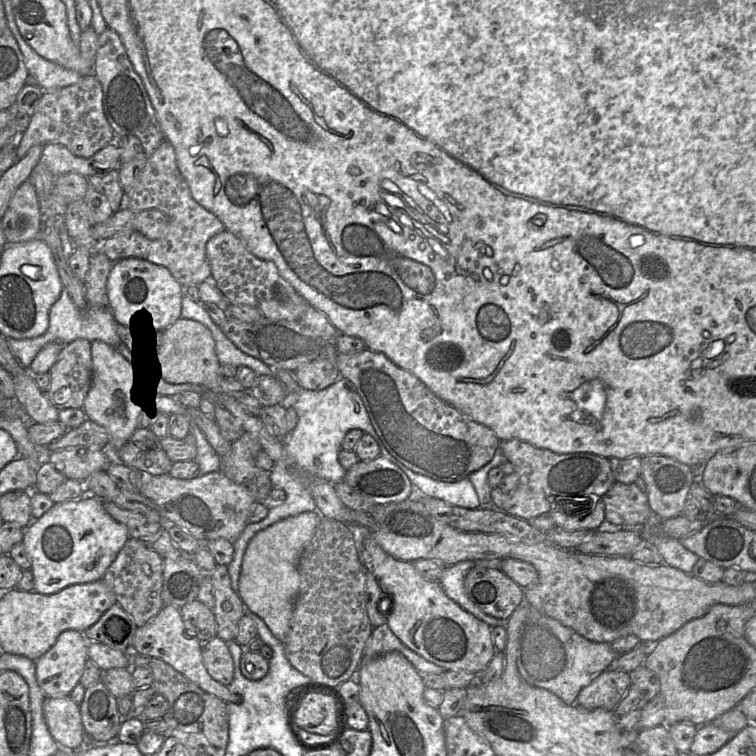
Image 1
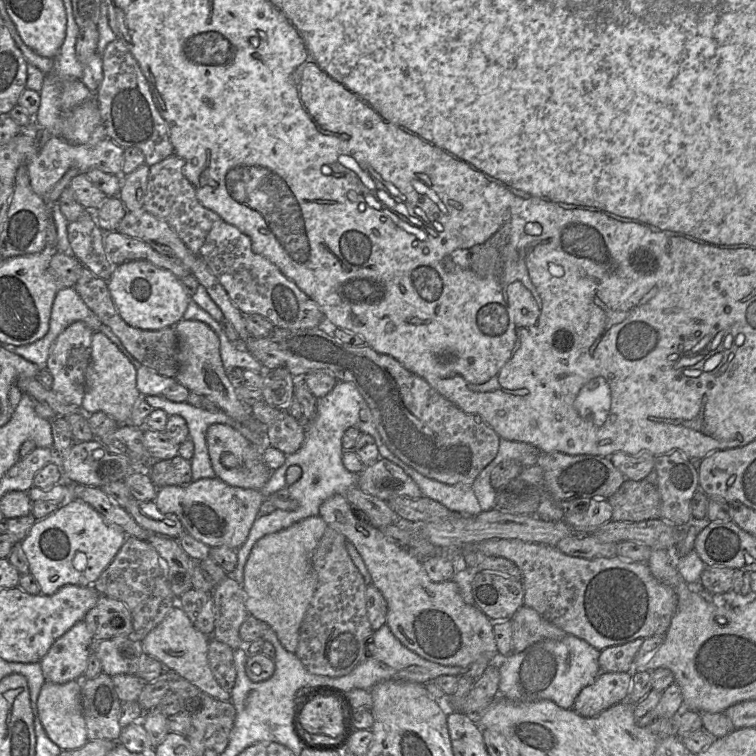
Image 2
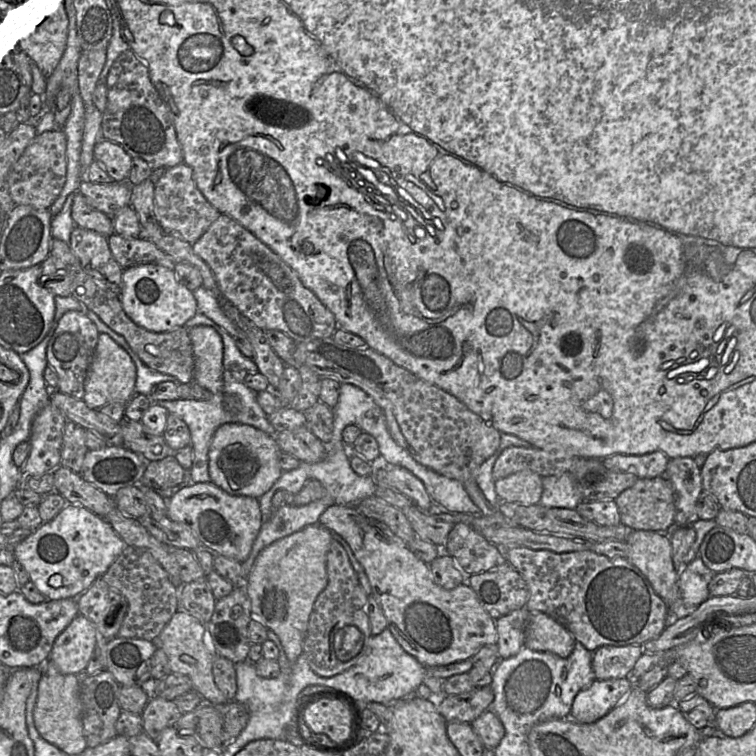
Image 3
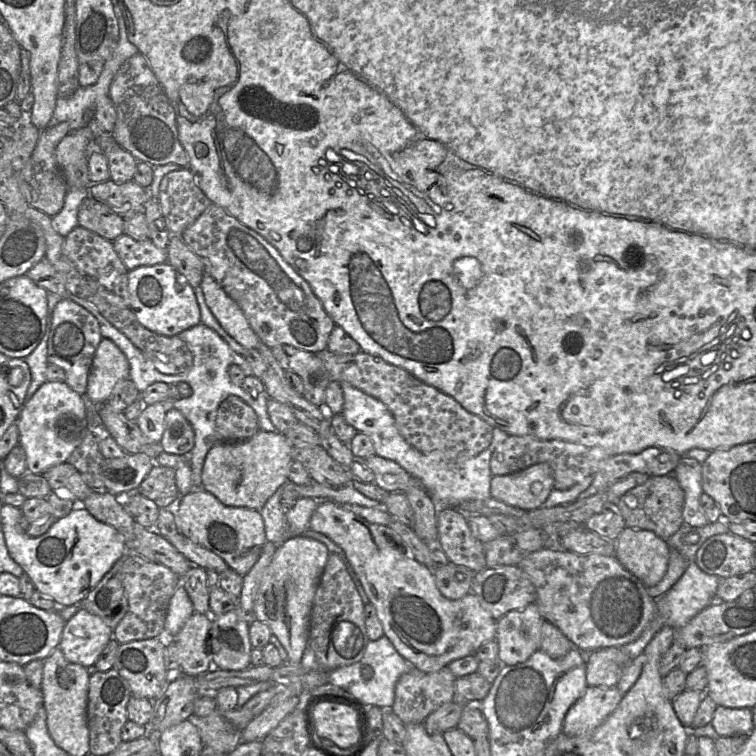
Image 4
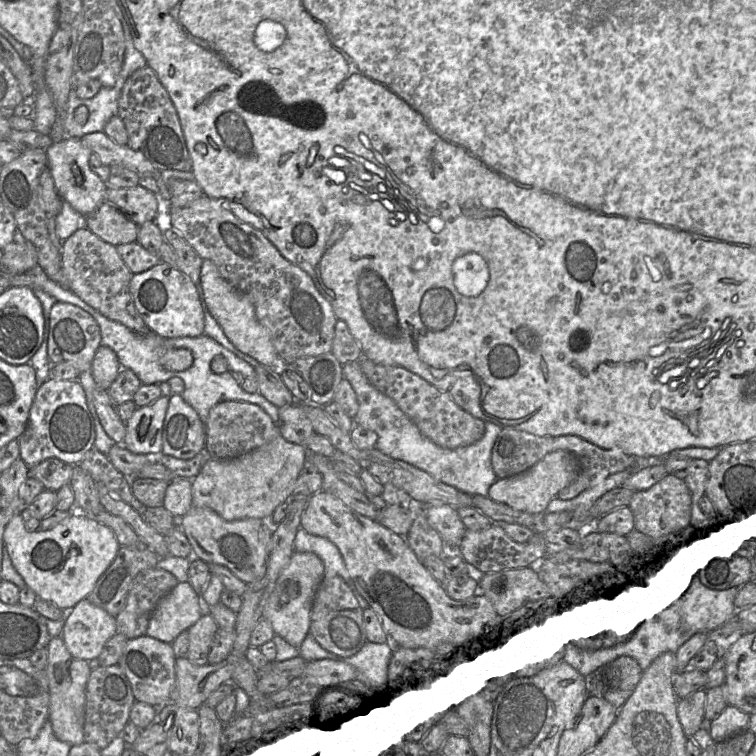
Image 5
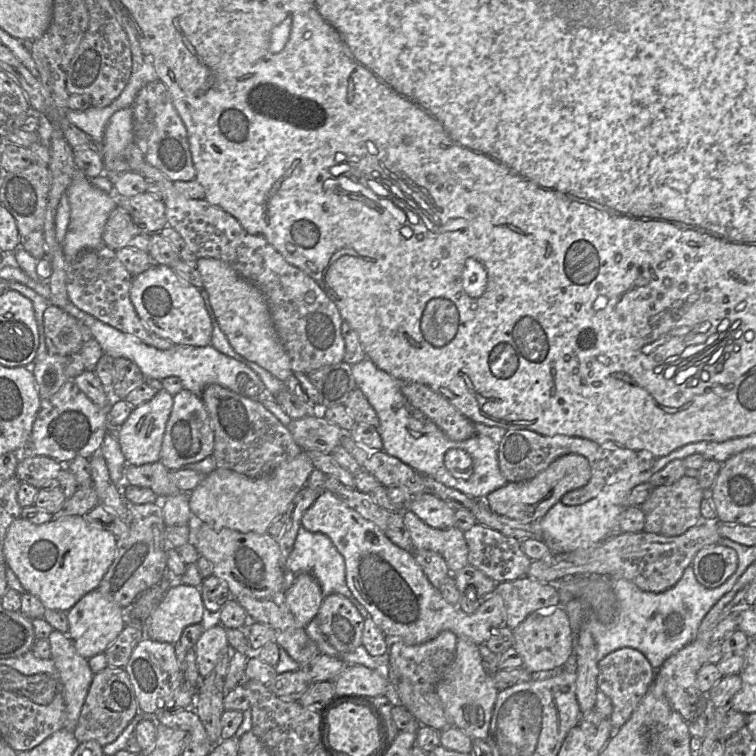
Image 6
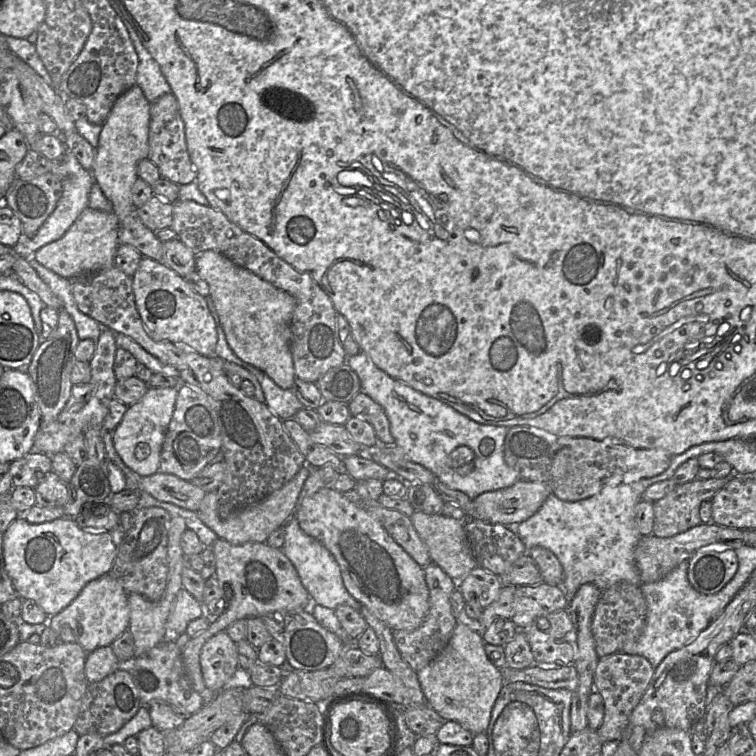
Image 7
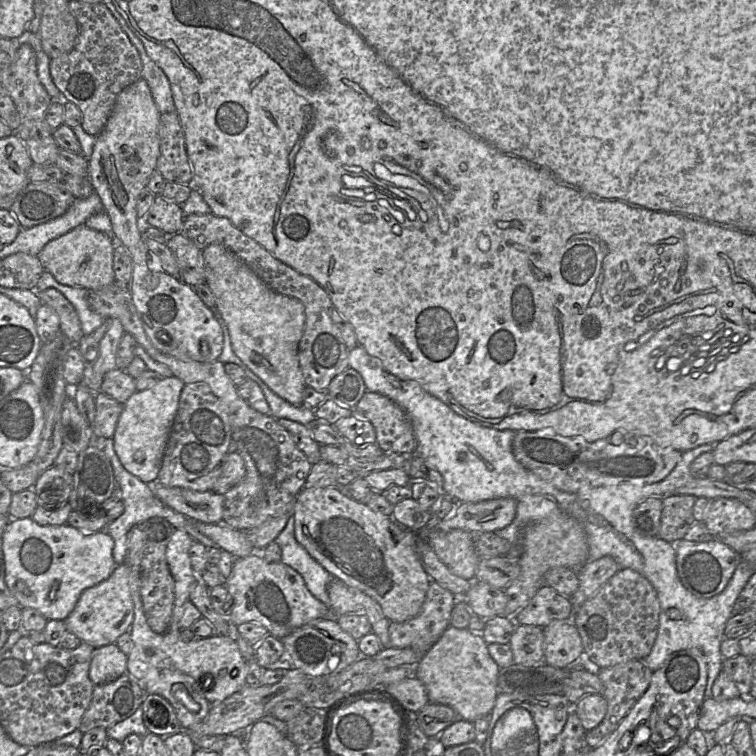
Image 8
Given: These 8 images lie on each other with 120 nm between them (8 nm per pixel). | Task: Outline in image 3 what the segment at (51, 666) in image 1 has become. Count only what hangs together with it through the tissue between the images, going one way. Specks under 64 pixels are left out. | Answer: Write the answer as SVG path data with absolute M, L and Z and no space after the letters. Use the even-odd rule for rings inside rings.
M78 614L55 639L49 661L62 674L85 674L100 642L94 624Z

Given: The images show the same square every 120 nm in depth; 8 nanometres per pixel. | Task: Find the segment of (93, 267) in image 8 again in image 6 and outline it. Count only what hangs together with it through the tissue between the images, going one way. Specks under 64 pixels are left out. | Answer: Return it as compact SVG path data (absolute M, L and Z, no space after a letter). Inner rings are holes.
M82 171L66 190L71 208L70 223L62 245L66 260L73 259L82 250L99 249L105 245L102 234L110 213L118 206L116 196L95 187Z

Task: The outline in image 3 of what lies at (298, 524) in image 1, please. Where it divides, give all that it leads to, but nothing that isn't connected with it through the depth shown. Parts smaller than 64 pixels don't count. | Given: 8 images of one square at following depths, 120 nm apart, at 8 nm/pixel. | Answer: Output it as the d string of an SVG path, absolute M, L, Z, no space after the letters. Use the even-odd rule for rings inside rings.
M319 523L306 526L263 548L243 583L243 589L250 600L252 619L257 619L278 636L290 663L295 663L303 652L303 643L314 603L317 596L327 586L326 557L331 542L330 529Z

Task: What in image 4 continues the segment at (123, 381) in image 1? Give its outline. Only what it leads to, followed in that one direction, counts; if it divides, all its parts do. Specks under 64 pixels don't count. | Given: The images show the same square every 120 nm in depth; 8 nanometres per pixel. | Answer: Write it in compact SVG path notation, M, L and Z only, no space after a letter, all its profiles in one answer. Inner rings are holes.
M102 338L88 376L87 397L96 405L106 403L115 385L129 378L129 371L125 354L112 340Z

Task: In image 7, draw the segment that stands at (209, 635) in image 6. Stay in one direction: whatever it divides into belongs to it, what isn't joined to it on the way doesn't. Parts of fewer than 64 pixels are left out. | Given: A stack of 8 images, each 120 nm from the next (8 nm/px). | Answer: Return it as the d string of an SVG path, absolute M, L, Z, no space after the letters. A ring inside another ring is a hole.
M226 631L209 638L200 652L200 666L206 688L217 693L233 677L239 667L235 642Z

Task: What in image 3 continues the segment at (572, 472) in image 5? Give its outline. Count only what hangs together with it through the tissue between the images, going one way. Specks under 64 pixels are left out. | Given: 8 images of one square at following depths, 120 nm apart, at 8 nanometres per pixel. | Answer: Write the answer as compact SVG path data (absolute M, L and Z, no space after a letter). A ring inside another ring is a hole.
M528 470L498 479L494 486L501 501L524 506L539 504L543 492L542 477Z

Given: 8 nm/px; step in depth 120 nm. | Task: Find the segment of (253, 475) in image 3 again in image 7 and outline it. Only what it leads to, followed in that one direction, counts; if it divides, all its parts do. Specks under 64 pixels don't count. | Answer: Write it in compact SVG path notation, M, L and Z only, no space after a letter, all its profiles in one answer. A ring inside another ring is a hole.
M308 464L304 465L282 488L270 493L257 503L232 512L227 518L221 518L219 515L217 492L207 492L199 506L197 515L206 526L217 534L218 538L233 545L241 545L247 542L264 543L273 531L285 525L288 519L295 515L300 493L311 468L314 467L310 467Z

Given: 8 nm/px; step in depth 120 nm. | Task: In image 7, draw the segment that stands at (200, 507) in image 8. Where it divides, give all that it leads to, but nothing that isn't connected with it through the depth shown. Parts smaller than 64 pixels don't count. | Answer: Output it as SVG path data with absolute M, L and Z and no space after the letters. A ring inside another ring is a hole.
M161 471L141 477L139 489L159 501L172 503L180 508L197 512L206 492L200 487L173 474Z

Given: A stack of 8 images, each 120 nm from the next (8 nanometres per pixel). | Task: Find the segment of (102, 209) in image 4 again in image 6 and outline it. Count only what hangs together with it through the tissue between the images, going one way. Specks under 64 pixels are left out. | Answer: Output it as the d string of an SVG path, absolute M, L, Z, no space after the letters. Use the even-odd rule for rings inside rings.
M117 206L109 215L102 238L113 250L130 247L148 252L151 234L135 224L126 210Z

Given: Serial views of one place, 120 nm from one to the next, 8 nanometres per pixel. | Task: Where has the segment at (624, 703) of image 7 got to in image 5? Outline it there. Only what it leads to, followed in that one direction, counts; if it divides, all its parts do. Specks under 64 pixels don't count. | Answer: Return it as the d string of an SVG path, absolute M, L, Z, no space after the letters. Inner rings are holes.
M622 655L600 669L599 676L607 690L633 692L642 675L635 659Z

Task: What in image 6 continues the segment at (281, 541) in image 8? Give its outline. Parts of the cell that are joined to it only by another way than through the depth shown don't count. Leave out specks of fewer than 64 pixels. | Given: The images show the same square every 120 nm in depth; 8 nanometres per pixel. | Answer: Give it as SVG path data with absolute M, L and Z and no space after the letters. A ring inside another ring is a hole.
M300 526L293 550L287 561L286 569L295 575L306 573L312 575L319 583L323 597L342 594L358 609L363 617L369 616L366 608L354 597L346 582L346 568L343 556L338 552L328 536L320 532L310 532Z

